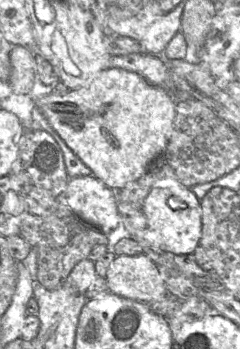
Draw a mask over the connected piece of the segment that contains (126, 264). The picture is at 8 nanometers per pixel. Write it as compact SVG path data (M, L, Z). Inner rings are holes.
M144 253L116 256L105 278L113 294L146 304L168 294L159 268Z

